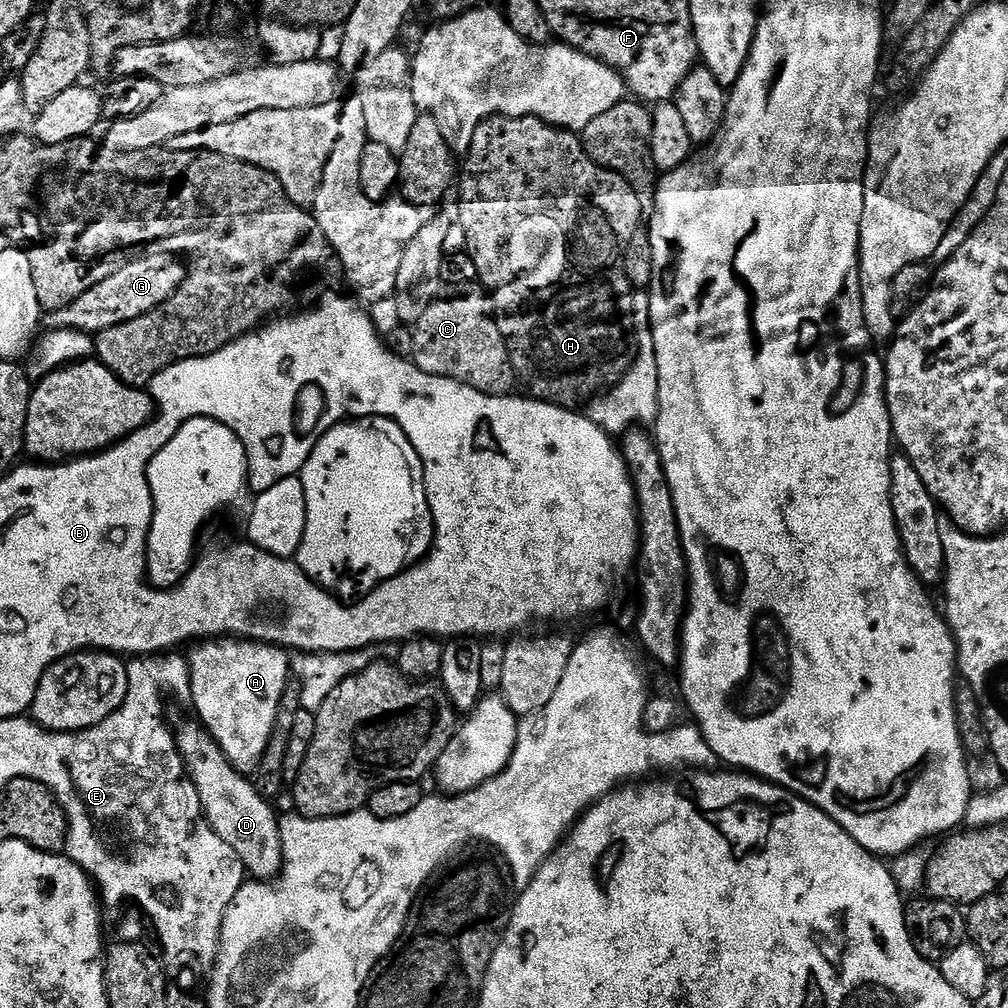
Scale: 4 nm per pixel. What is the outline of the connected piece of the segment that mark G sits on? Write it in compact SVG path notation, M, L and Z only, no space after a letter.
M148 255L136 259L97 286L92 286L86 294L69 301L66 307L47 313L44 318L45 327L49 331L75 329L95 336L102 330L124 325L165 304L181 288L186 272L187 265L172 255Z

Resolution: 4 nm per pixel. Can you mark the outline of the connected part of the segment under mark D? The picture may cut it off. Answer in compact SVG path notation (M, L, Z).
M195 719L188 720L176 733L176 745L184 760L188 777L198 790L200 808L208 824L238 854L245 873L256 882L272 882L284 871L284 847L280 820L273 805L258 794L255 783L230 763L228 756L207 728Z

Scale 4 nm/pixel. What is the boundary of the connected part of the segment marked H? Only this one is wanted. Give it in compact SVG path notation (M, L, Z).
M492 116L489 120L483 120L478 130L474 130L474 138L470 142L466 160L468 165L465 168L463 165L462 175L458 180L458 192L460 188L458 223L466 232L468 256L474 258L474 266L478 266L479 283L492 297L492 307L496 313L500 333L508 347L508 358L512 361L515 379L519 387L521 384L525 388L521 389L533 400L557 404L559 408L575 409L580 406L576 404L587 405L605 390L619 384L632 369L632 363L636 361L638 341L634 333L638 323L637 293L626 274L624 259L632 240L641 231L642 221L646 216L646 208L644 212L644 204L640 201L643 200L641 193L635 192L626 182L626 178L602 167L601 164L596 164L589 158L584 151L583 139L577 133L556 128L553 124L547 124L544 120L533 116Z

